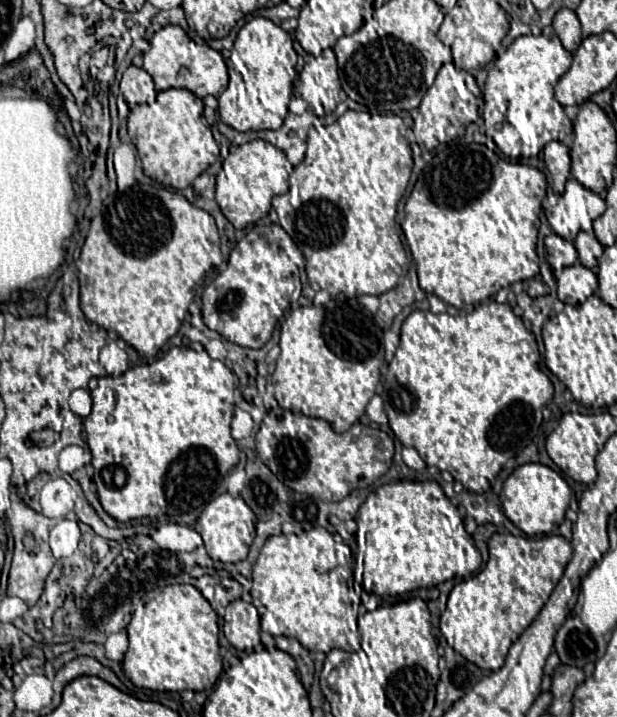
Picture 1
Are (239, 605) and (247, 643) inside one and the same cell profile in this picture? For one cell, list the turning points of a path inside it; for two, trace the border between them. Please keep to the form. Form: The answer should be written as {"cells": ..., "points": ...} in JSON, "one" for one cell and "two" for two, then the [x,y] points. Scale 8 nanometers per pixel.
{"cells":"one","points":[[233,615],[240,639]]}

